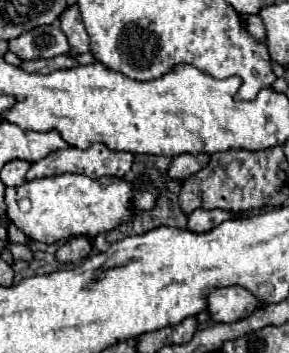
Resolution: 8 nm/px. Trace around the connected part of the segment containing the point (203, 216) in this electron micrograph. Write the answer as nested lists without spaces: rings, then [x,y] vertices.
[[[194,210],[192,214],[188,214],[188,230],[192,232],[204,232],[204,230],[212,230],[212,226],[218,226],[224,220],[234,218],[232,212],[226,210]]]

